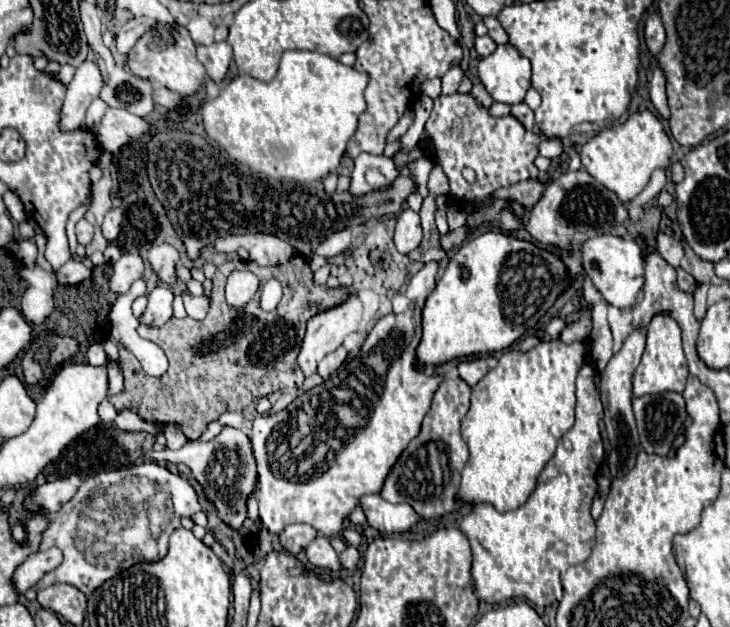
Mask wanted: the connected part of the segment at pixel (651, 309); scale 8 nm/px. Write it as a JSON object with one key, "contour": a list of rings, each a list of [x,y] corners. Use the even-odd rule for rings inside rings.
{"contour":[[[652,252],[652,254],[646,256],[646,284],[644,284],[642,296],[638,298],[636,306],[632,308],[632,328],[648,326],[648,322],[652,320],[652,316],[658,310],[672,312],[672,318],[680,324],[680,328],[684,332],[682,334],[684,336],[684,346],[696,346],[700,322],[694,316],[694,296],[690,296],[690,292],[682,292],[676,286],[676,272],[674,272],[674,268],[658,252]]]}

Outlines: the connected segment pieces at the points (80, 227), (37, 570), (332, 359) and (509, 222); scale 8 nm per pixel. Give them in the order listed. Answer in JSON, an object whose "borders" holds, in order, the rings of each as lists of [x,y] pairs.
{"borders":[[[[80,220],[78,224],[76,224],[76,236],[78,236],[78,242],[80,244],[88,244],[90,240],[92,240],[92,236],[94,236],[94,226],[88,222],[88,220]]],[[[48,548],[40,550],[34,556],[28,556],[24,564],[20,564],[14,572],[14,584],[20,594],[24,594],[28,588],[34,588],[36,582],[50,570],[54,570],[62,562],[62,550],[60,548]]],[[[340,346],[338,350],[334,350],[332,354],[328,354],[328,356],[318,364],[318,374],[320,374],[324,380],[328,380],[330,374],[332,374],[334,370],[338,370],[344,360],[346,360],[346,350]]],[[[502,210],[502,218],[500,218],[500,228],[506,232],[512,232],[520,226],[520,222],[514,218],[514,214],[510,210]]]]}

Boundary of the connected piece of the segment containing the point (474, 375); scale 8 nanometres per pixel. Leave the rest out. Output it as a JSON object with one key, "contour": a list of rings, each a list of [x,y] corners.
{"contour":[[[486,356],[486,358],[474,358],[474,360],[464,360],[458,364],[458,372],[460,372],[460,378],[468,384],[468,386],[476,386],[482,376],[492,368],[496,360],[492,356]]]}

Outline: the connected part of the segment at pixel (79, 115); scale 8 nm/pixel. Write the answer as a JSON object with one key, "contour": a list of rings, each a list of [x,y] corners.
{"contour":[[[86,60],[68,84],[68,92],[64,98],[64,106],[60,112],[60,130],[76,130],[84,122],[84,114],[94,98],[98,98],[102,88],[102,76],[98,72],[98,64],[94,60]]]}

